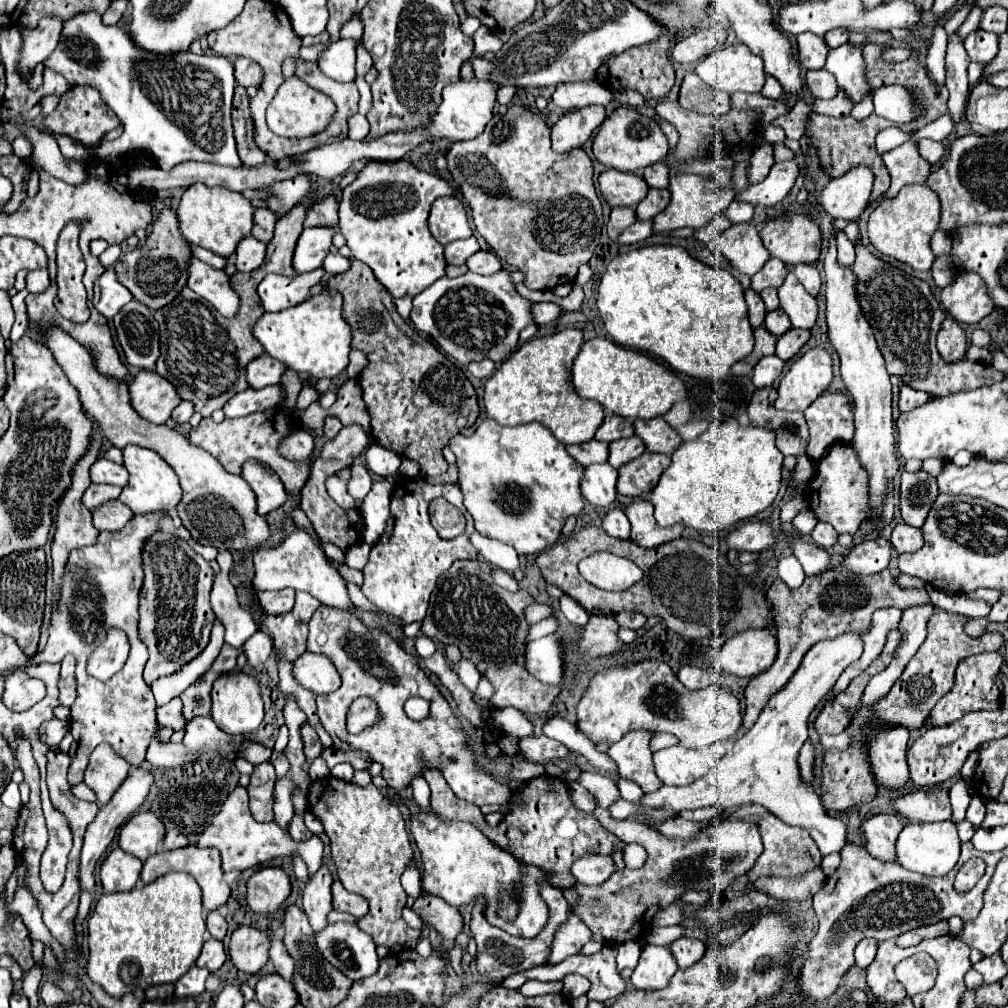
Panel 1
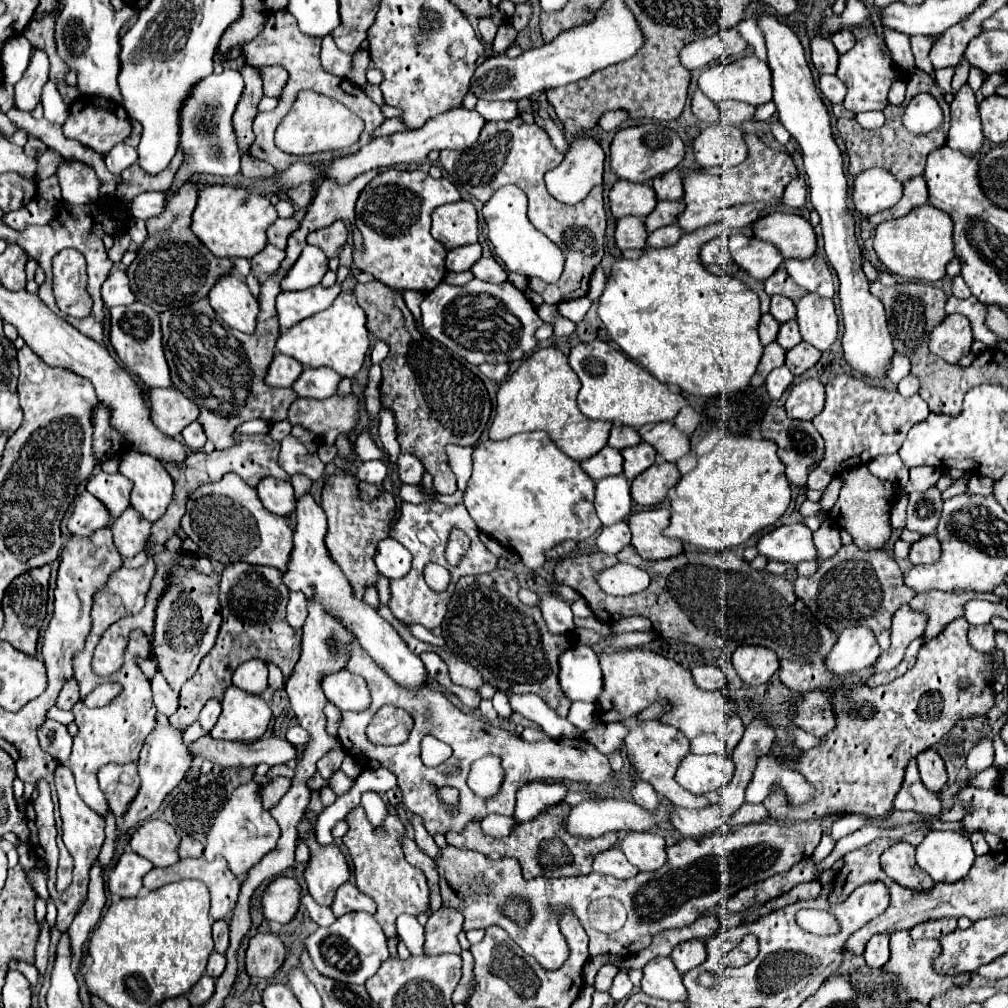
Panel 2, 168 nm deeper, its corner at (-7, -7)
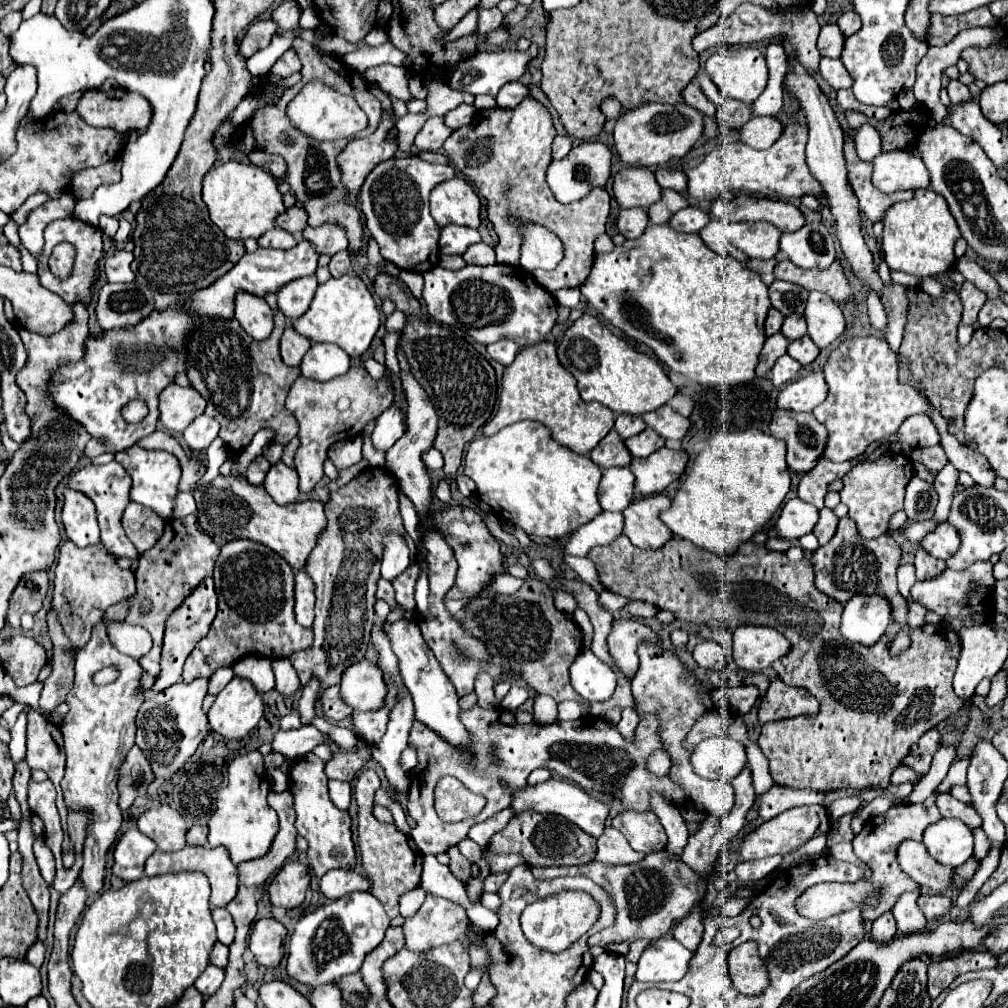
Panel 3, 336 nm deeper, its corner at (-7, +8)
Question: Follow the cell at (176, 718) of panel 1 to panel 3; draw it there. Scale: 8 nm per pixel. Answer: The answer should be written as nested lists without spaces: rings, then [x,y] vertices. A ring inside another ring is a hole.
[[[187,515],[183,519],[175,519],[175,521],[167,521],[165,525],[165,533],[161,537],[161,541],[157,541],[157,545],[149,551],[145,551],[139,557],[139,567],[135,571],[135,579],[137,579],[137,591],[129,597],[129,611],[125,617],[125,623],[129,625],[139,625],[145,627],[151,637],[153,637],[153,647],[147,655],[143,655],[139,659],[141,667],[145,671],[149,671],[153,677],[157,677],[159,673],[159,657],[161,657],[161,643],[163,643],[163,631],[165,631],[165,621],[169,617],[169,613],[173,613],[173,609],[181,607],[181,601],[185,601],[185,597],[205,579],[213,575],[213,565],[217,561],[219,555],[219,545],[213,543],[213,539],[209,535],[205,535],[199,525],[197,525],[197,517],[195,515]],[[147,589],[157,589],[157,593],[153,593],[153,601],[155,607],[151,613],[141,615],[139,613],[139,603],[143,601],[143,597],[147,595]]]

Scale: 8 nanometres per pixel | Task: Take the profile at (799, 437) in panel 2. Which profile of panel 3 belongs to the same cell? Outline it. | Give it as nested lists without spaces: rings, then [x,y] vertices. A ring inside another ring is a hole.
[[[777,409],[769,425],[769,433],[775,439],[783,439],[787,445],[787,465],[795,473],[807,473],[817,465],[817,459],[823,455],[827,443],[827,429],[811,413],[791,413]]]

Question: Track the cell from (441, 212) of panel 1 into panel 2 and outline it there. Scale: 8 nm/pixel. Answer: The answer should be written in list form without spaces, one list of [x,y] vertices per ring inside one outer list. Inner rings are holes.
[[[467,200],[439,206],[433,212],[431,234],[447,250],[467,246],[467,244],[475,244],[477,234],[479,234],[475,206]]]

